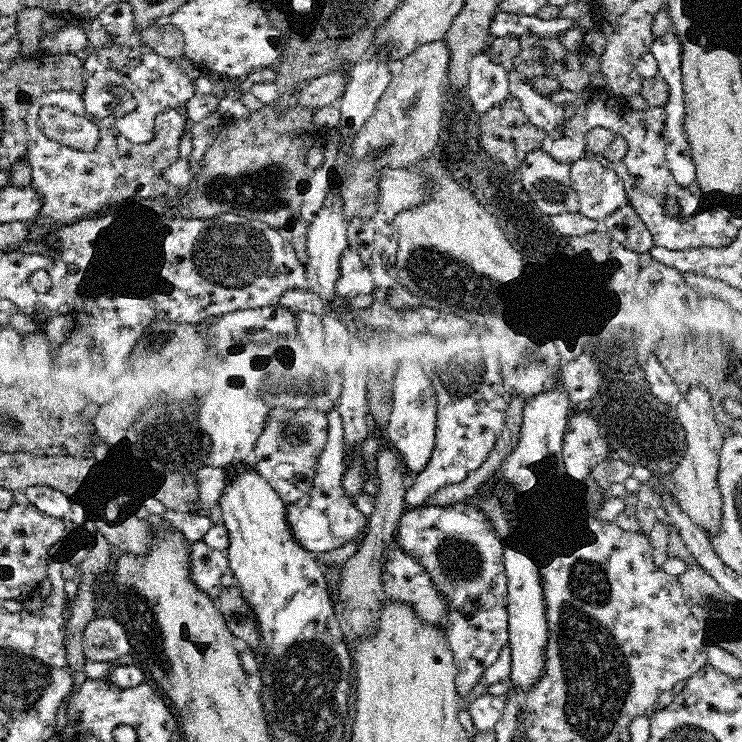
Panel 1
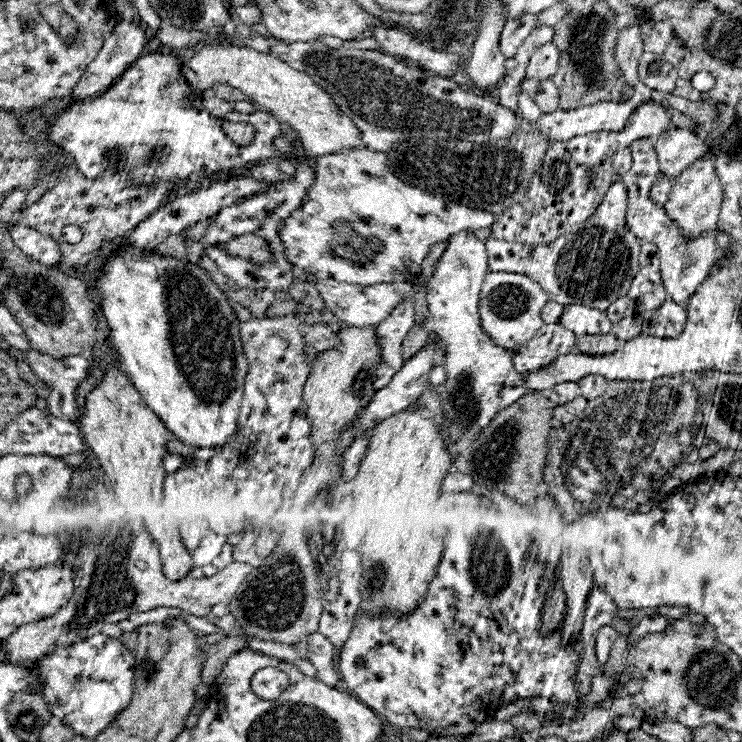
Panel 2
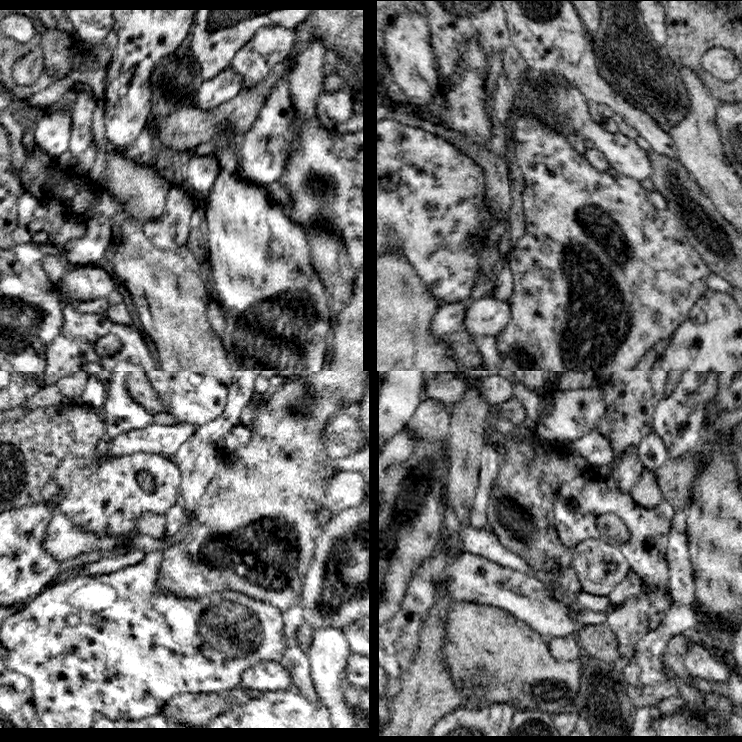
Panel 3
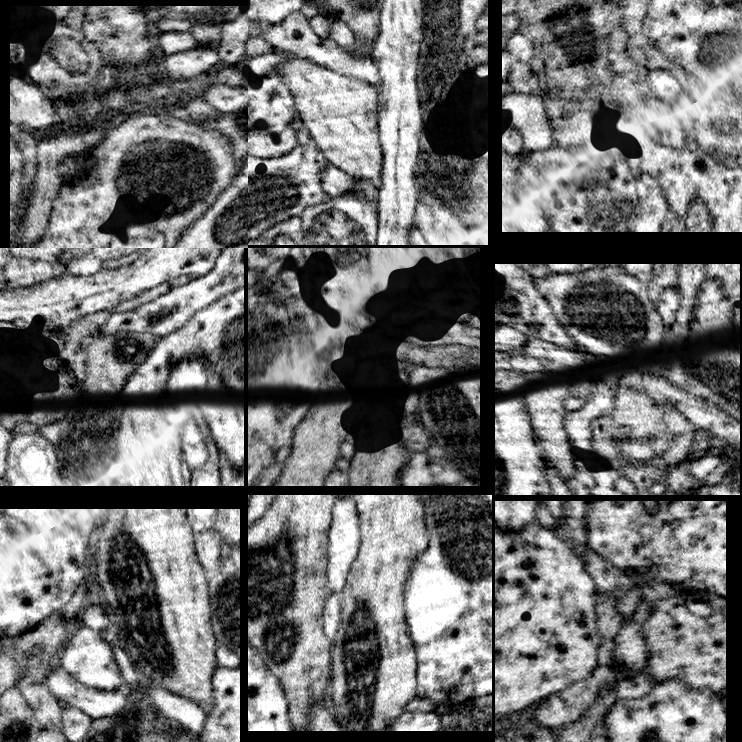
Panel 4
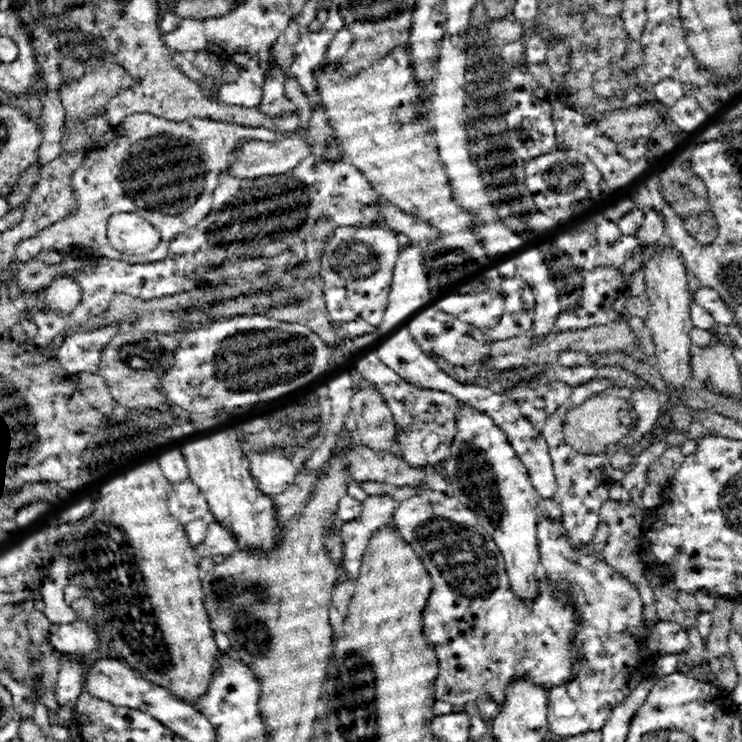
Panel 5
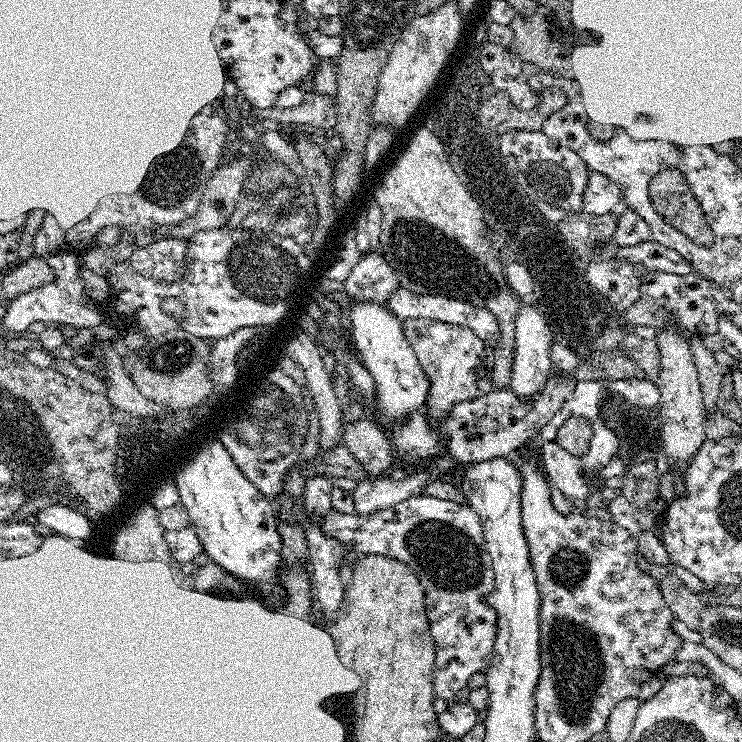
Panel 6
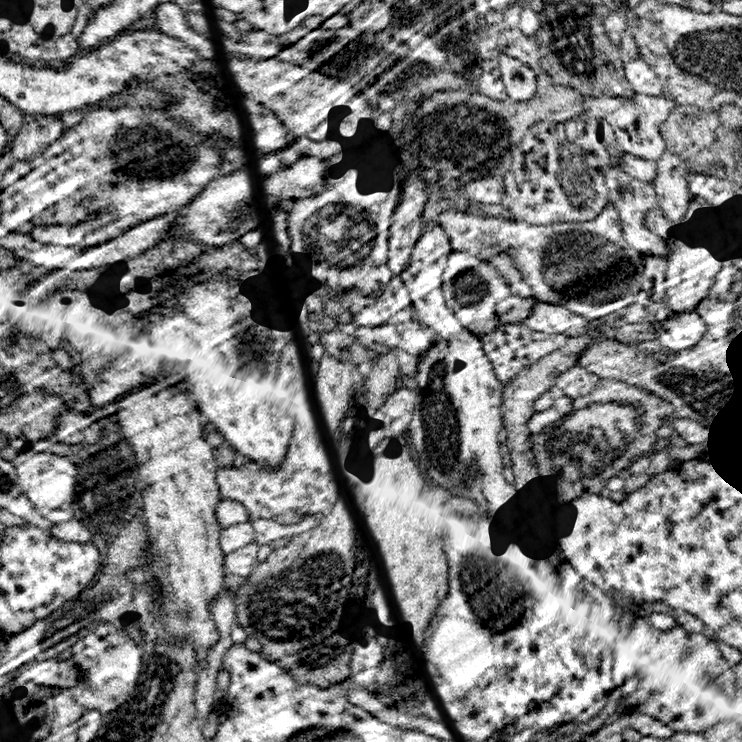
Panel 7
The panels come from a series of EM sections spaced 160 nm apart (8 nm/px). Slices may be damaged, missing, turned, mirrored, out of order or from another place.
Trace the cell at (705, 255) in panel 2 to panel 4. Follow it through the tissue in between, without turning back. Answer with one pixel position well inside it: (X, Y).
(647, 224)

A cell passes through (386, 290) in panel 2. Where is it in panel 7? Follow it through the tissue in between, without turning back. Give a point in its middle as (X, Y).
(393, 306)

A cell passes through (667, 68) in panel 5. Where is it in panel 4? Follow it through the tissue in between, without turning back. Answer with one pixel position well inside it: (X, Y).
(719, 44)

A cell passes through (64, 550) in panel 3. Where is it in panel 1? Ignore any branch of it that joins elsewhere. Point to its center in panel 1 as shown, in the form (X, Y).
(23, 202)

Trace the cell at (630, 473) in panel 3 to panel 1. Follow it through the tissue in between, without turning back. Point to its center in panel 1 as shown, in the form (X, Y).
(645, 172)

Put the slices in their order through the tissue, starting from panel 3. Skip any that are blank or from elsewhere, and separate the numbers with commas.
3, 1, 6, 5, 4, 7, 2

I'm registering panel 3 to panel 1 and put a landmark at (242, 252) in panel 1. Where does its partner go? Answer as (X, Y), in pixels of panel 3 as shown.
(240, 628)

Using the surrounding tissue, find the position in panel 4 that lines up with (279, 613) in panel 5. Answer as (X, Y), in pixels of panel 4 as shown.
(286, 603)

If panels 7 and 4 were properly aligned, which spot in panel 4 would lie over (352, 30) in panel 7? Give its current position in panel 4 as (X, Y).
(350, 46)

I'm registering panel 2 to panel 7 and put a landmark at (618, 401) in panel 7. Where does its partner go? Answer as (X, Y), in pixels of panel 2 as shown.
(633, 401)

